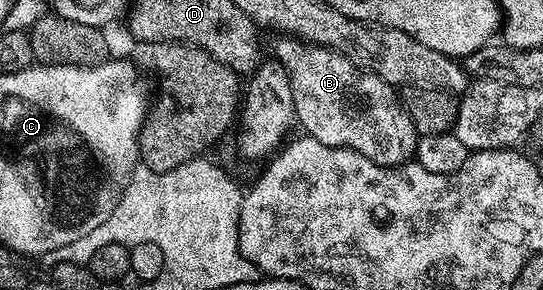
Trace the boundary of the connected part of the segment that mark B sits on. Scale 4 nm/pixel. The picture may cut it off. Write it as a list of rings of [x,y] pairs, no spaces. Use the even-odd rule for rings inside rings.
[[[288,35],[276,39],[274,58],[287,71],[295,99],[295,121],[308,136],[331,147],[359,151],[380,165],[396,167],[414,160],[419,135],[394,86],[351,64],[334,49]]]

